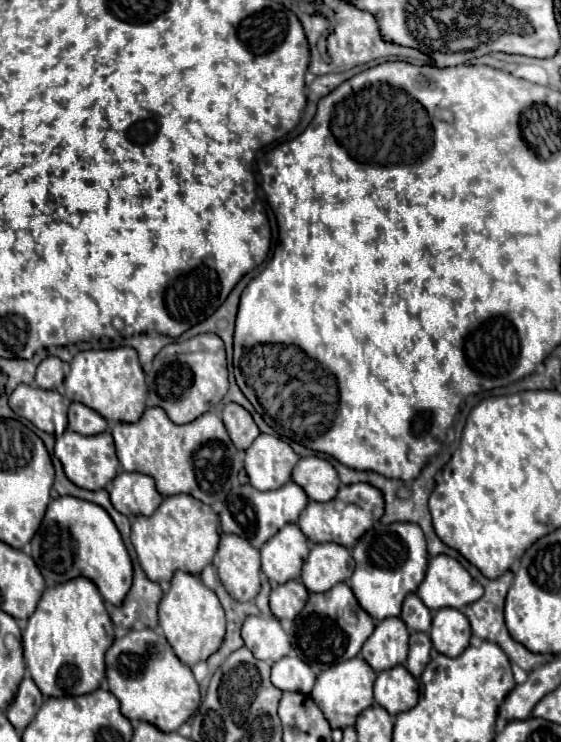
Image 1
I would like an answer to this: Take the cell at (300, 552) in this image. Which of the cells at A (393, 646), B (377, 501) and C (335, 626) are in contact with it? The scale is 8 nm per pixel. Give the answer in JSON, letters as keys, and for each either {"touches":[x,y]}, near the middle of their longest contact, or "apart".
{"A":"apart","B":{"touches":[303,533]},"C":"apart"}

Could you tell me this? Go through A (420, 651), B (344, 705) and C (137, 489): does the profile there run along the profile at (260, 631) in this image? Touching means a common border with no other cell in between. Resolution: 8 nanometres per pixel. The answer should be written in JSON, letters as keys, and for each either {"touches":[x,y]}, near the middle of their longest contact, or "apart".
{"A":"apart","B":"apart","C":"apart"}

